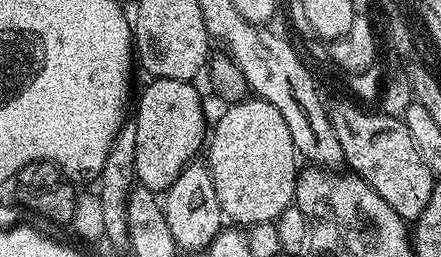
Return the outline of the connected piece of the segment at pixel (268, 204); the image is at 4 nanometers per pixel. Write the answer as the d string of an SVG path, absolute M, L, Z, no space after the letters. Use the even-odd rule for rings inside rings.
M247 97L227 107L230 108L219 117L218 124L213 124L208 139L208 166L222 214L227 220L235 219L245 225L273 223L294 203L300 159L294 150L292 133L288 133L280 109L263 99Z

